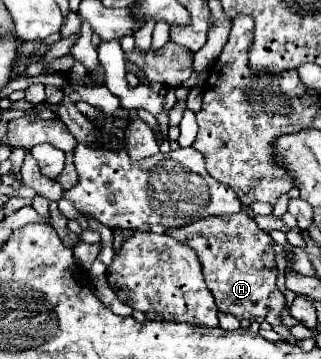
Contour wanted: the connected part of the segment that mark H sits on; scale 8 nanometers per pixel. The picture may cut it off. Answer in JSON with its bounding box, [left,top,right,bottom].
[171,212,289,336]

